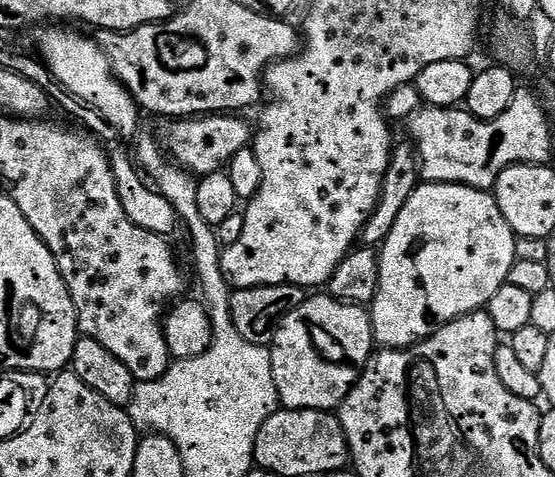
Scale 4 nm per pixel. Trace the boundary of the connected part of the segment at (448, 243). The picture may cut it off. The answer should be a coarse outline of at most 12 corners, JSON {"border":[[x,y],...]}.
{"border":[[411,192],[380,247],[378,347],[485,310],[517,261],[496,197]]}

